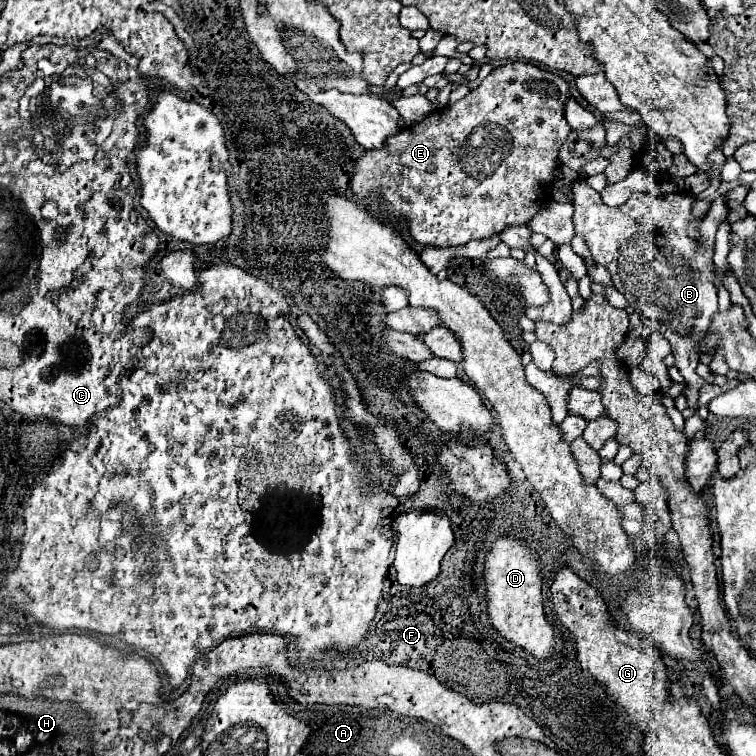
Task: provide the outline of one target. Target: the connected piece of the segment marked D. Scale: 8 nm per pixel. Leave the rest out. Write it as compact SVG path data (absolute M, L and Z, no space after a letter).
M497 538L485 562L487 562L485 582L487 582L491 624L507 640L525 648L533 656L545 660L553 648L553 630L545 620L541 598L541 572L535 564L535 558L529 554L529 548L509 538Z

